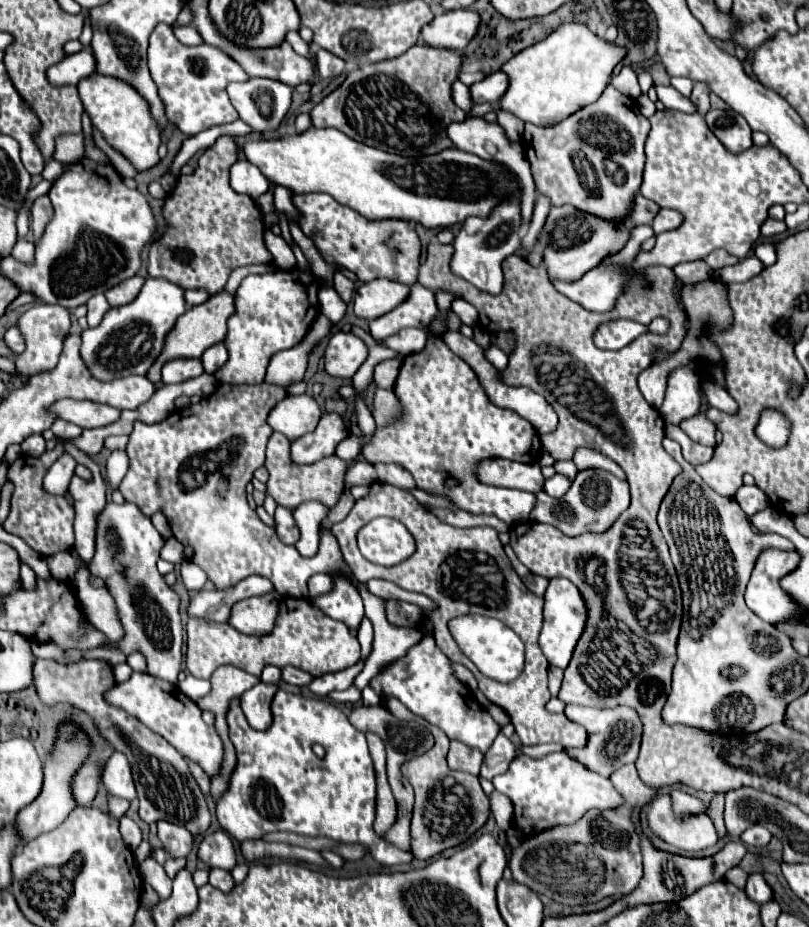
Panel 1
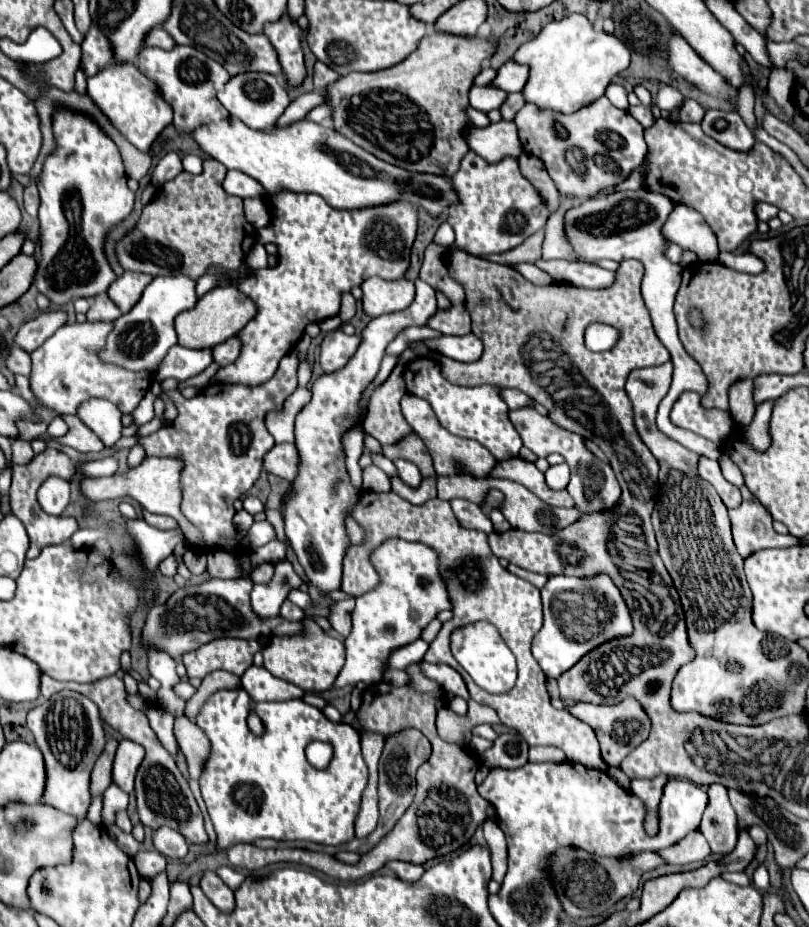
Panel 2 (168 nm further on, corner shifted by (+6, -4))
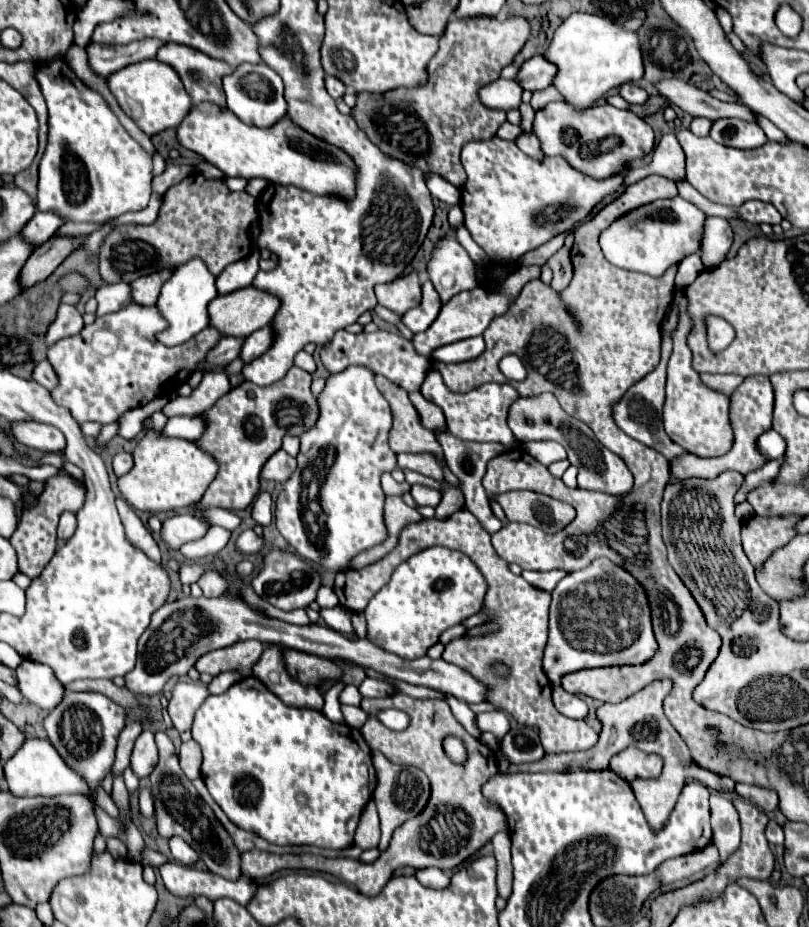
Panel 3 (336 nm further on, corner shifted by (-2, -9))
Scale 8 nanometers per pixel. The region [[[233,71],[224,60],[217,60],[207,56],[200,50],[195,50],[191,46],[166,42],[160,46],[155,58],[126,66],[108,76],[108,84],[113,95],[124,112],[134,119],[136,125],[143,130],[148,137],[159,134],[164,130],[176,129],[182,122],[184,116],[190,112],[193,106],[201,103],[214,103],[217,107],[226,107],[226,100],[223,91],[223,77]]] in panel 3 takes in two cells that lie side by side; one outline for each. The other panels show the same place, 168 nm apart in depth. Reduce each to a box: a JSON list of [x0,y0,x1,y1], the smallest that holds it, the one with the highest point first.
[[155,42,233,107],[107,58,193,137]]

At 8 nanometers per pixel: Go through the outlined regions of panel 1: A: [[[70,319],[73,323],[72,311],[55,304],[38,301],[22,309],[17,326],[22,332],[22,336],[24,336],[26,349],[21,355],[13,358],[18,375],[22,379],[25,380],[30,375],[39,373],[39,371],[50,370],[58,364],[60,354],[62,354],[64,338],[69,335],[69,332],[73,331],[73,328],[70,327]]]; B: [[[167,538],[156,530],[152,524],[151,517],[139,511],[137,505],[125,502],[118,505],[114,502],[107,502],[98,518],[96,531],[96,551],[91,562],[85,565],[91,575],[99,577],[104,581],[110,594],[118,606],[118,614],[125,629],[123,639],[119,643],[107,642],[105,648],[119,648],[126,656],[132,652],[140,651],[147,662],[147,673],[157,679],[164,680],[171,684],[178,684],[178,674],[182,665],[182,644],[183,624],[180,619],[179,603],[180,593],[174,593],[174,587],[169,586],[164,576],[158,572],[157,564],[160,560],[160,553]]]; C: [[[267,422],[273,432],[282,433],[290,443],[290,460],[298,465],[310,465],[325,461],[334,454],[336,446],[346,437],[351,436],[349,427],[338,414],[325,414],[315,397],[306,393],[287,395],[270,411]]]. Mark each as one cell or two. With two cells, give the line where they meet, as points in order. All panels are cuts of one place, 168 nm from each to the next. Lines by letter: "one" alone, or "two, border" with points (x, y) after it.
A: one
B: one
C: two, border (323, 412), (317, 425), (312, 430), (290, 441)

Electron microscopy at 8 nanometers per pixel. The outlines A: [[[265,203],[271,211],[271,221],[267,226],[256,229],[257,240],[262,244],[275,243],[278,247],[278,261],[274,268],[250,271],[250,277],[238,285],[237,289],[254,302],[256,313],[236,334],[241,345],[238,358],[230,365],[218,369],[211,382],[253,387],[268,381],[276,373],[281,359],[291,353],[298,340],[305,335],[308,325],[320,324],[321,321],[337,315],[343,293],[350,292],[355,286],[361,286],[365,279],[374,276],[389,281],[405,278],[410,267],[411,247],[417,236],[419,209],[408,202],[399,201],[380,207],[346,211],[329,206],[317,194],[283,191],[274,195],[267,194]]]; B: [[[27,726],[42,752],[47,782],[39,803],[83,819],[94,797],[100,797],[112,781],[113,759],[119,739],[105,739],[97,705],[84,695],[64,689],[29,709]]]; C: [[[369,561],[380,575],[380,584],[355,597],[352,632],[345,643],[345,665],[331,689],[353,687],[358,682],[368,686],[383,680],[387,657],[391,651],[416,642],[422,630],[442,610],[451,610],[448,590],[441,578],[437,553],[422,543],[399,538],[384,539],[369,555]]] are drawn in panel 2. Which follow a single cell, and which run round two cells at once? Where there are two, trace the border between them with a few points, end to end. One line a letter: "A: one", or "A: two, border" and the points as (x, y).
A: one
B: two, border (105, 739), (103, 748), (90, 771), (89, 791), (92, 798)
C: one

